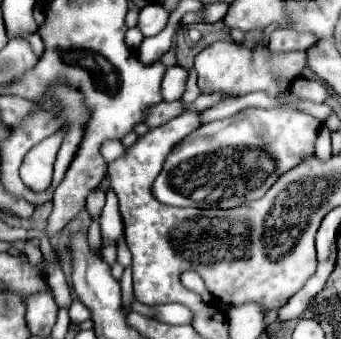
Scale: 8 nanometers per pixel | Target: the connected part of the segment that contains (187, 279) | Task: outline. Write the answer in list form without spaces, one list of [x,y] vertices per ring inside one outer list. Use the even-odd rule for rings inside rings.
[[[185,271],[185,273],[181,273],[181,283],[183,283],[187,289],[199,293],[205,303],[212,304],[212,296],[208,293],[205,285],[203,285],[203,279],[201,279],[195,271]]]

